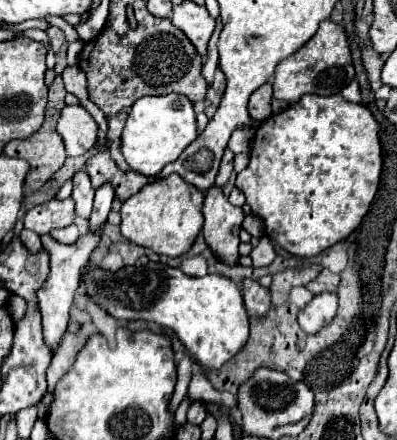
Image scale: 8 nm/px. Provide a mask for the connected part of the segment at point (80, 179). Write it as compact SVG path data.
M75 172L71 182L73 182L71 198L75 200L75 214L81 218L89 218L91 208L93 208L93 194L95 194L91 180L85 172Z

